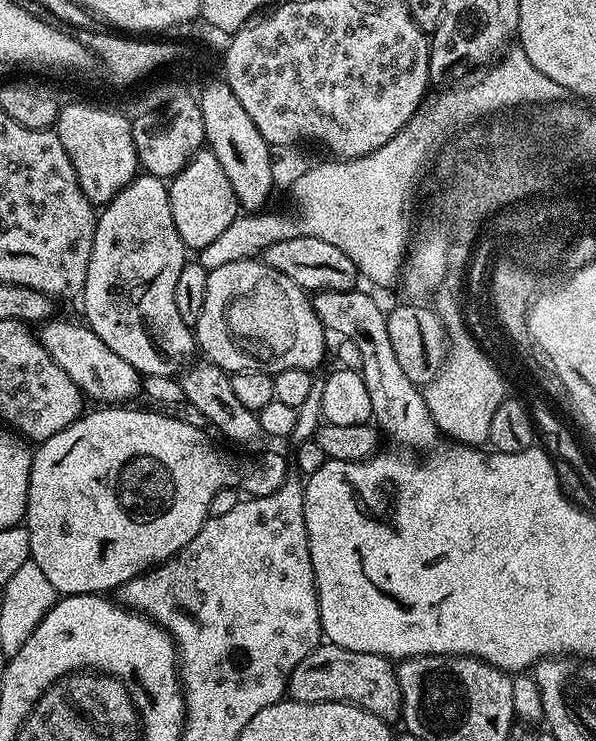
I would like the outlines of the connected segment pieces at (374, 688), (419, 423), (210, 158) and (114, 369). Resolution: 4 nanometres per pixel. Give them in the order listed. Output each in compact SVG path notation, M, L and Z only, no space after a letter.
M321 643L294 670L288 679L287 695L303 704L353 704L378 718L389 722L401 719L402 694L398 686L396 669L387 656L366 654L358 650L346 650L337 644Z
M355 287L346 290L326 290L311 297L314 314L323 322L329 333L341 332L343 339L358 346L362 354L366 390L370 390L372 420L385 437L405 440L412 448L432 448L436 444L438 429L424 401L423 391L402 374L394 346L390 343L390 332L386 330L386 312L368 292L356 292Z
M207 150L195 152L184 169L172 177L167 187L175 229L188 250L210 246L210 242L219 238L222 230L226 230L226 226L230 226L230 222L234 222L234 218L241 211L234 188L230 186L230 178L226 178L218 158L214 158L214 154Z
M59 318L43 321L38 328L38 339L46 354L50 354L50 358L54 358L54 362L58 362L58 366L66 370L66 374L70 374L70 378L80 387L85 397L92 399L93 396L94 399L100 400L96 402L103 402L108 406L120 406L125 402L135 401L132 399L141 395L141 374L136 372L129 362L110 350L110 347L83 323L71 324L70 321Z

